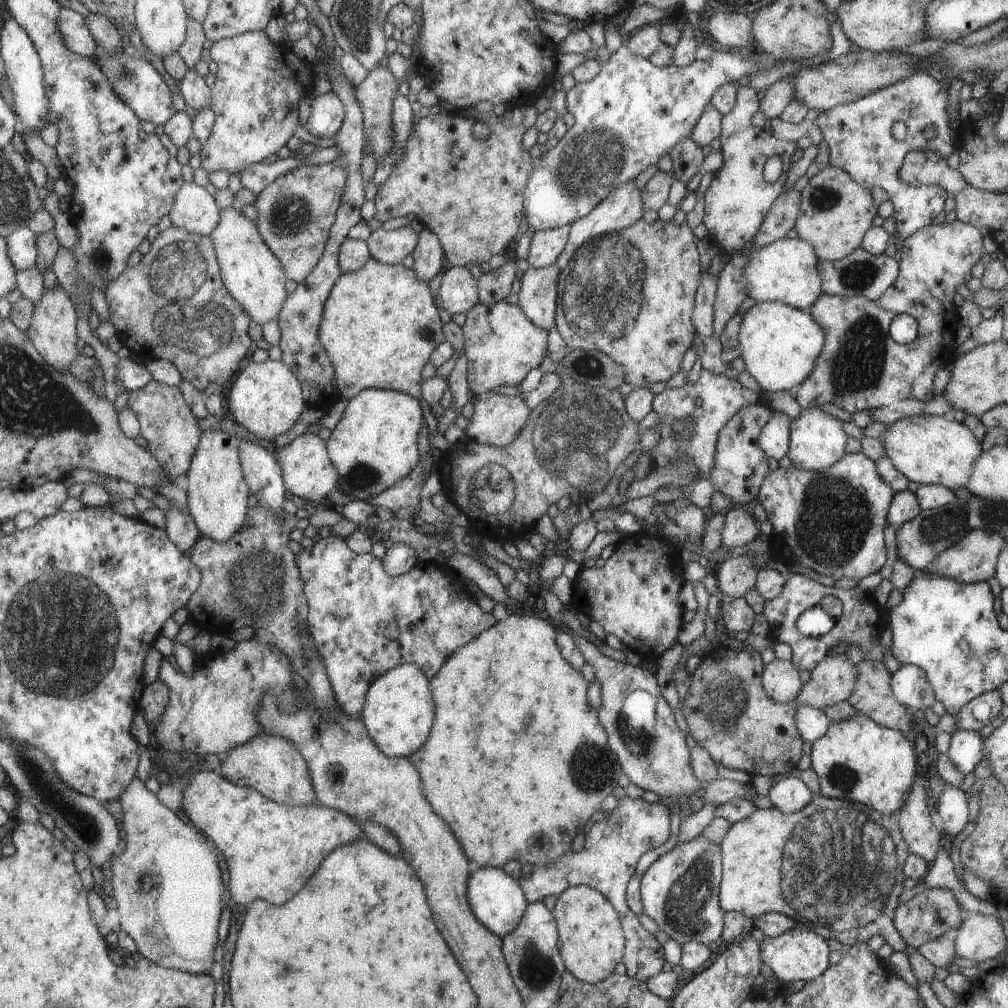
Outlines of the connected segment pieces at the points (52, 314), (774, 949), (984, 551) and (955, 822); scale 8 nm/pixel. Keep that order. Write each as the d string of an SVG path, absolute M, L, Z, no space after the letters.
M58 282L52 289L45 288L43 298L35 305L35 312L31 318L31 327L28 334L37 351L46 359L48 364L55 366L57 370L69 372L71 364L79 357L79 344L81 340L78 334L79 315L75 303L67 290L62 288Z
M795 927L793 930L787 930L774 938L765 937L759 942L763 964L773 971L773 978L782 982L795 982L803 980L804 983L810 982L813 978L819 977L828 968L827 956L829 948L827 942L822 936L817 936L817 932L801 930Z
M969 530L955 545L935 554L935 558L923 568L923 572L935 574L939 578L943 576L943 578L954 579L955 582L963 584L986 581L994 576L998 555L1006 547L1006 542L1007 540L997 532Z
M945 783L937 805L937 814L943 821L943 832L954 837L968 822L965 793L957 786Z

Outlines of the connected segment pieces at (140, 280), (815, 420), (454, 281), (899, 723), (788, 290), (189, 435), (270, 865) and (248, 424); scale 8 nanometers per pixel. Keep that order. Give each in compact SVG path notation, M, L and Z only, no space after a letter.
M172 225L159 231L147 253L140 256L133 267L127 266L105 295L110 306L110 322L117 326L122 346L143 363L155 359L171 362L197 391L202 392L209 383L223 386L240 368L239 364L251 346L247 334L250 315L226 290L214 254L213 240L208 235L186 232Z
M819 407L802 409L790 423L789 449L787 458L797 470L817 472L835 465L844 456L844 447L848 438L835 416L821 412Z
M454 265L442 273L438 292L435 296L435 302L439 302L439 309L445 310L449 315L467 313L467 310L477 303L475 278L471 276L465 267L460 265Z
M862 660L857 665L858 679L853 693L846 699L848 704L856 711L857 714L867 716L872 722L878 723L879 726L887 729L902 731L903 734L909 732L913 717L907 714L905 706L893 698L891 688L889 688L889 672L885 670L884 663L871 662L871 660Z
M779 238L779 240L775 240L774 242L769 242L769 244L763 244L761 248L757 248L757 250L751 249L751 254L749 254L749 258L747 258L746 266L743 266L743 280L745 280L745 284L747 284L747 297L752 298L755 301L778 301L782 304L794 307L795 309L801 311L810 311L810 307L814 305L817 299L821 296L821 280L818 276L818 258L814 254L814 248L810 246L809 243L804 240L797 238Z
M156 381L147 382L142 388L128 392L126 404L129 404L137 416L141 431L139 436L147 442L146 448L144 445L143 448L151 454L151 458L155 458L155 462L159 462L159 466L162 466L165 474L163 482L183 485L190 469L191 458L198 450L204 427L201 427L201 422L186 406L178 386L165 385Z
M199 770L189 776L189 782L181 792L179 808L195 829L201 830L219 848L223 859L227 862L229 893L233 902L237 904L247 904L255 898L267 900L271 904L283 904L287 898L291 898L295 892L303 888L303 884L317 870L317 866L335 849L363 837L361 828L342 811L320 804L289 806L275 803L264 798L253 788L236 786L233 782L227 782L227 778L211 770Z
M248 360L239 373L235 374L227 396L227 408L233 421L256 437L256 441L266 443L275 439L281 432L289 430L295 424L297 416L305 408L302 388L299 388L297 376L280 361L265 360L253 363Z

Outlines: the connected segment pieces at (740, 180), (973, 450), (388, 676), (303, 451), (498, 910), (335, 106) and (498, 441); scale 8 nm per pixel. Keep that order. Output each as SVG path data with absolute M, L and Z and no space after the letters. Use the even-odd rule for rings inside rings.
M743 86L736 90L734 108L722 116L720 121L719 142L723 166L714 173L711 184L703 196L703 225L708 238L723 247L722 253L727 255L731 250L743 250L762 226L765 216L778 199L779 194L787 191L787 176L792 166L791 158L799 150L796 142L777 140L763 129L751 126L751 116L758 111L757 94L751 86ZM778 155L783 161L783 171L775 182L763 180L762 170L766 161Z
M915 414L899 418L887 426L880 437L883 457L892 462L891 466L901 472L907 481L917 485L935 484L951 491L967 485L975 458L982 454L980 443L973 432L950 416Z
M404 663L384 673L380 676L371 686L369 692L366 694L366 703L363 706L359 718L363 722L363 726L366 728L367 735L370 736L371 742L375 744L375 747L389 758L408 758L411 754L414 754L421 746L423 742L427 740L427 734L429 734L429 728L431 728L431 720L433 718L434 700L430 694L430 682L423 675L423 672L419 670L415 664Z
M305 432L291 440L289 444L278 448L277 452L276 450L273 452L282 474L285 490L290 492L301 506L305 503L314 504L326 495L329 496L338 483L338 472L330 462L326 442L315 434Z
M491 866L476 867L472 870L467 882L467 903L475 919L500 938L506 937L517 929L528 905L523 894L522 883L505 874L501 867Z
M333 92L311 96L310 112L304 128L311 136L331 137L338 133L345 120L342 100Z
M492 394L483 400L471 399L472 414L467 420L464 436L474 442L487 444L487 446L503 447L510 445L526 425L530 415L530 408L526 406L522 395L504 396Z

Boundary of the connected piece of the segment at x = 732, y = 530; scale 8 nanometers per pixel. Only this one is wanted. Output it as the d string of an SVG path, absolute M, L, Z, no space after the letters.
M732 505L722 513L724 522L721 532L721 543L727 550L747 546L757 536L755 520L749 512Z

